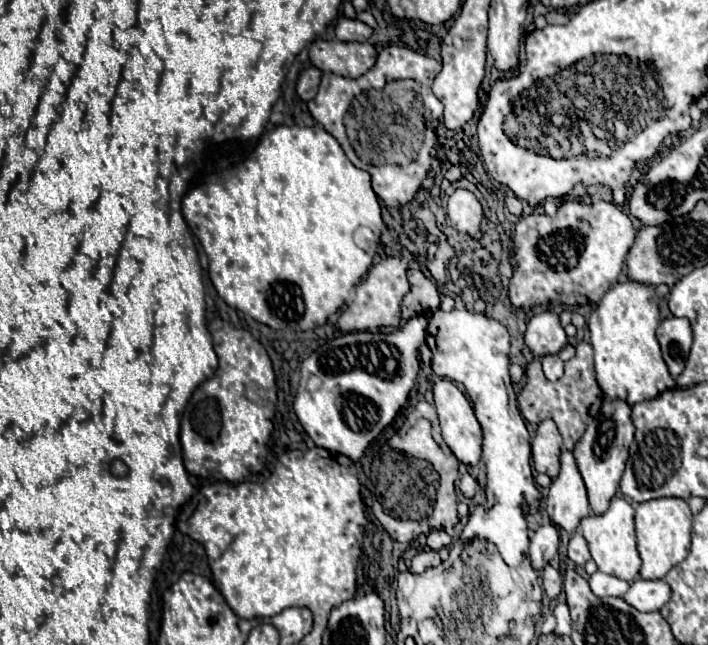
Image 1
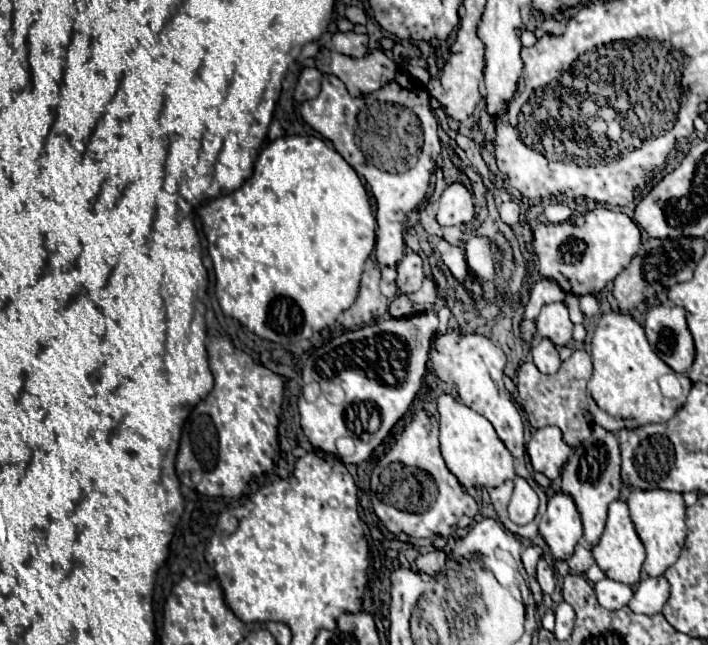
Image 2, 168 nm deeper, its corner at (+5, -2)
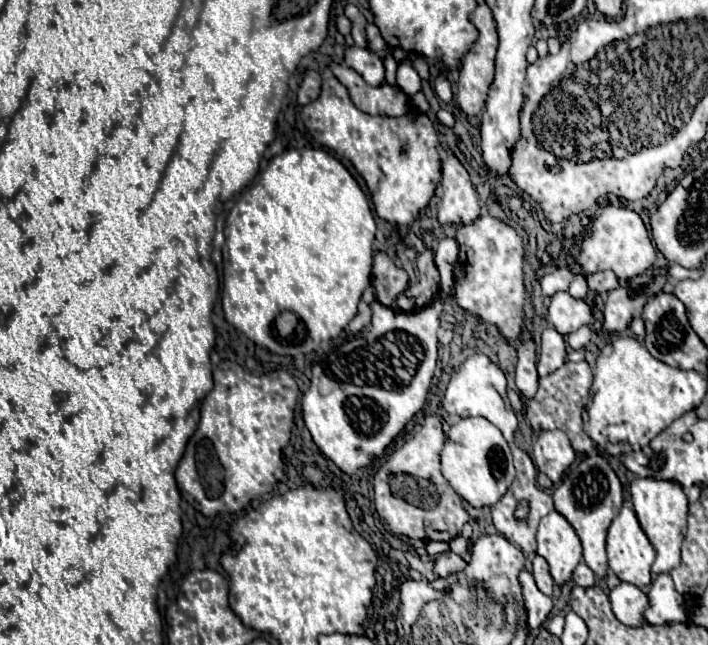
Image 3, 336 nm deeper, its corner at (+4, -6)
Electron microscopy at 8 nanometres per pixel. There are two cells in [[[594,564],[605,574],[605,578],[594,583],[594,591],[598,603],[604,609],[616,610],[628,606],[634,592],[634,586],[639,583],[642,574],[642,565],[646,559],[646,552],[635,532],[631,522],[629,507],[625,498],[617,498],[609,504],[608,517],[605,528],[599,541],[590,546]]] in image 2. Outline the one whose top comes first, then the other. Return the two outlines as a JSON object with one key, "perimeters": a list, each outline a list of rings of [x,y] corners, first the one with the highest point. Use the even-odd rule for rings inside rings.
{"perimeters":[[[[617,498],[609,504],[608,517],[605,528],[599,541],[590,546],[594,564],[596,564],[605,574],[605,578],[630,585],[632,587],[639,583],[642,574],[642,565],[646,559],[646,552],[635,532],[633,522],[631,522],[629,507],[625,498]]],[[[604,578],[594,583],[594,591],[601,607],[616,610],[620,607],[628,606],[634,588],[630,585]]]]}

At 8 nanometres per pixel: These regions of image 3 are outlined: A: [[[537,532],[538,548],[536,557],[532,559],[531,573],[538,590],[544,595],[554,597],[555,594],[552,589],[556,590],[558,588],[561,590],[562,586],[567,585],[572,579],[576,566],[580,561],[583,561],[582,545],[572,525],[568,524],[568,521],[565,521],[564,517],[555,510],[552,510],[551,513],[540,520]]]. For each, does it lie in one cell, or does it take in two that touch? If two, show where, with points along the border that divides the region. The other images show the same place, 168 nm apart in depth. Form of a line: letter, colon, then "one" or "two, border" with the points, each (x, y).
A: two, border (536, 554), (539, 554), (547, 563), (551, 579), (556, 588)

